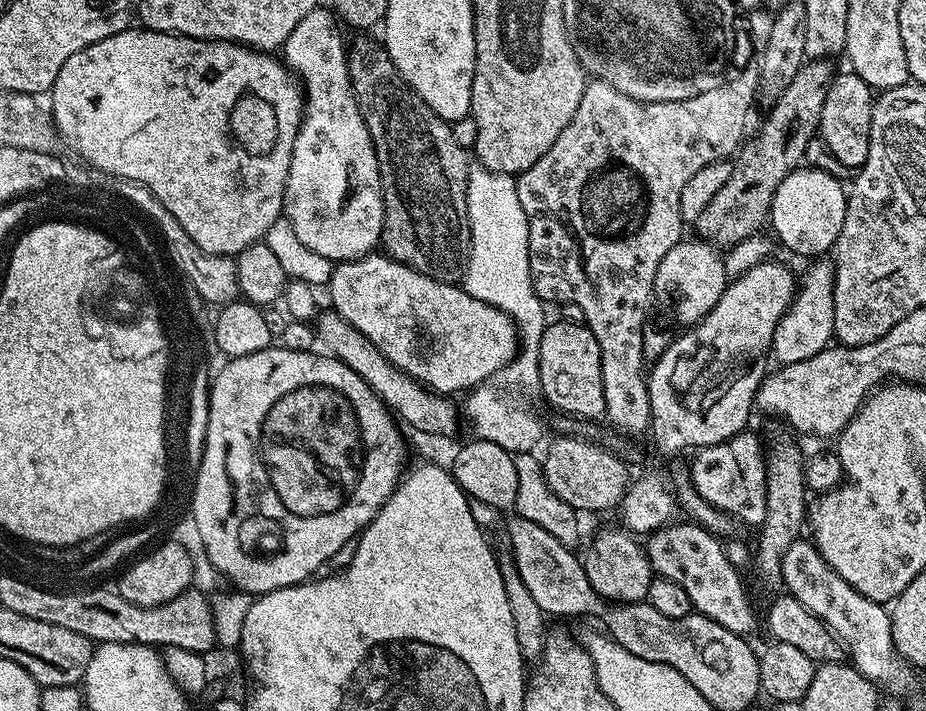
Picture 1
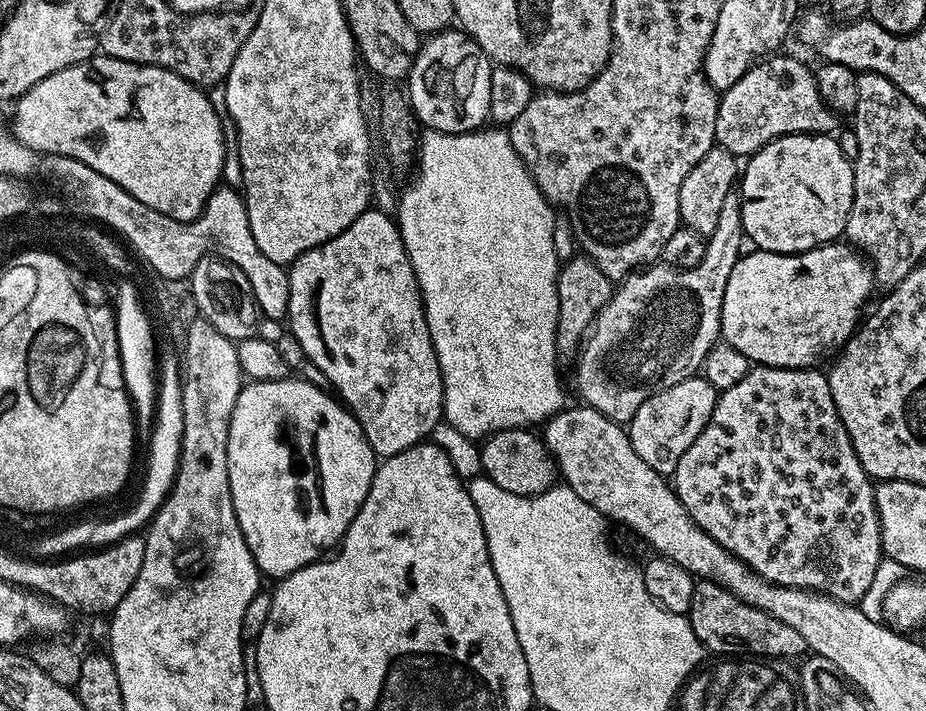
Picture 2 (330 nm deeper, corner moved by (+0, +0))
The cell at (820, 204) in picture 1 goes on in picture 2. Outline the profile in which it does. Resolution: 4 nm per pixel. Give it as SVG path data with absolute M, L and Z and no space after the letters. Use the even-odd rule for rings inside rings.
M827 135L815 136L780 136L771 140L769 144L751 157L748 173L743 173L740 182L740 198L742 202L742 222L745 233L752 239L757 249L770 252L802 252L806 248L817 248L819 244L830 244L837 239L840 231L840 223L846 214L846 202L848 201L848 166L845 159L840 155L835 139L827 140Z

